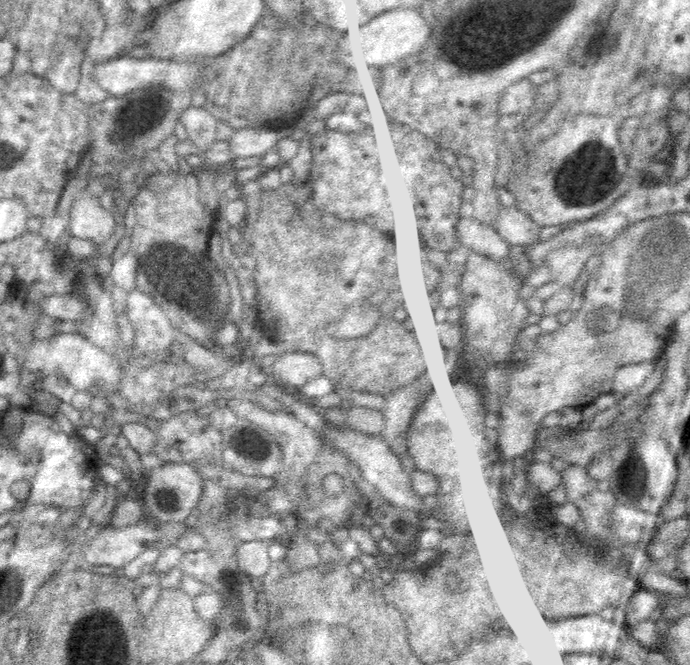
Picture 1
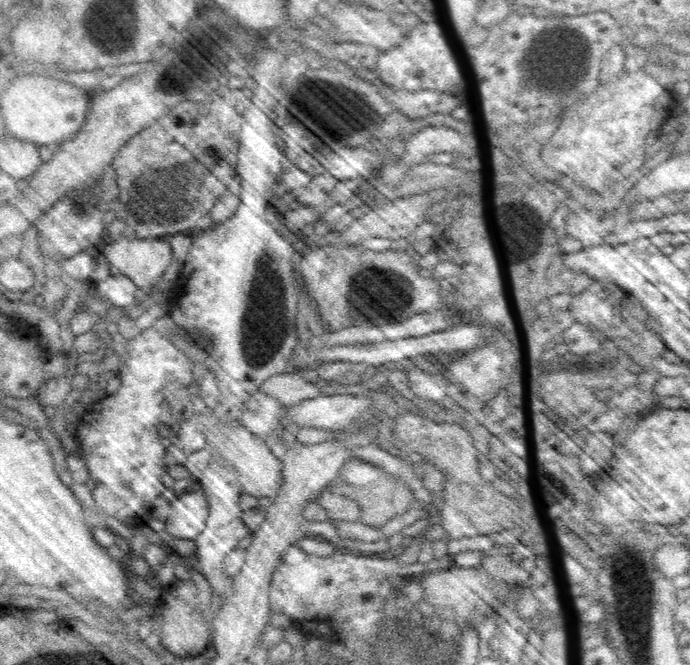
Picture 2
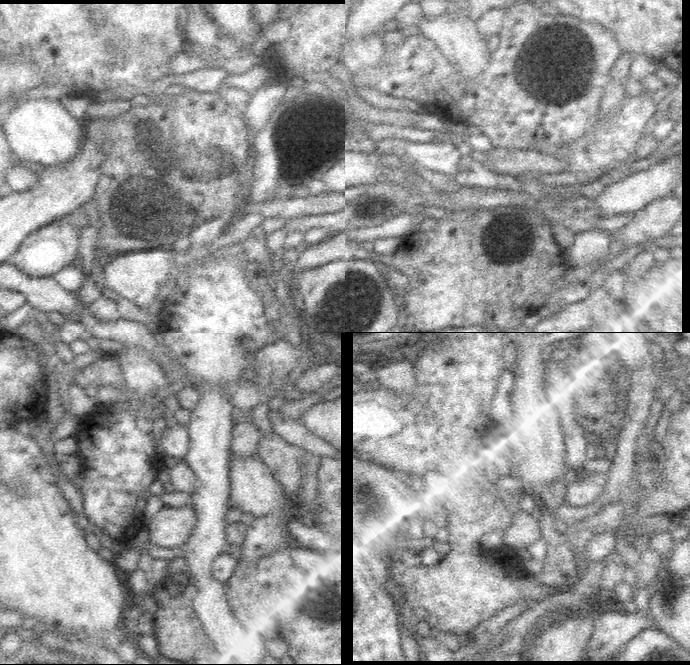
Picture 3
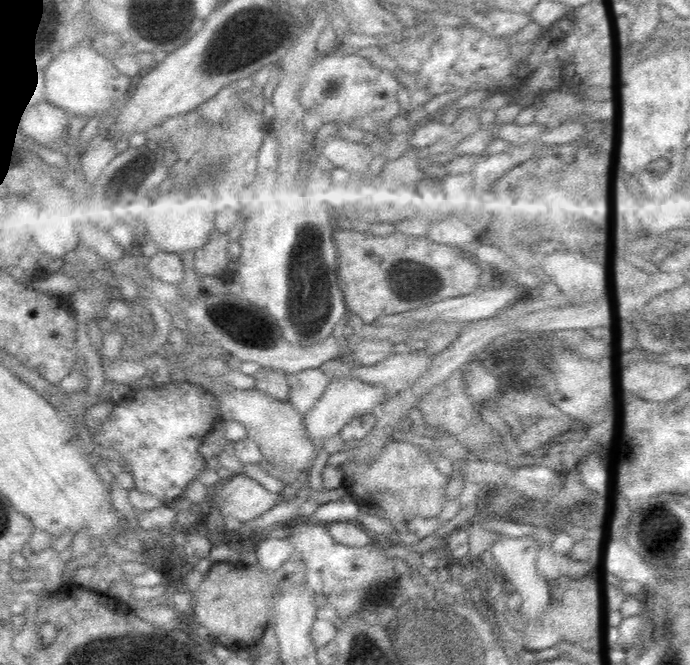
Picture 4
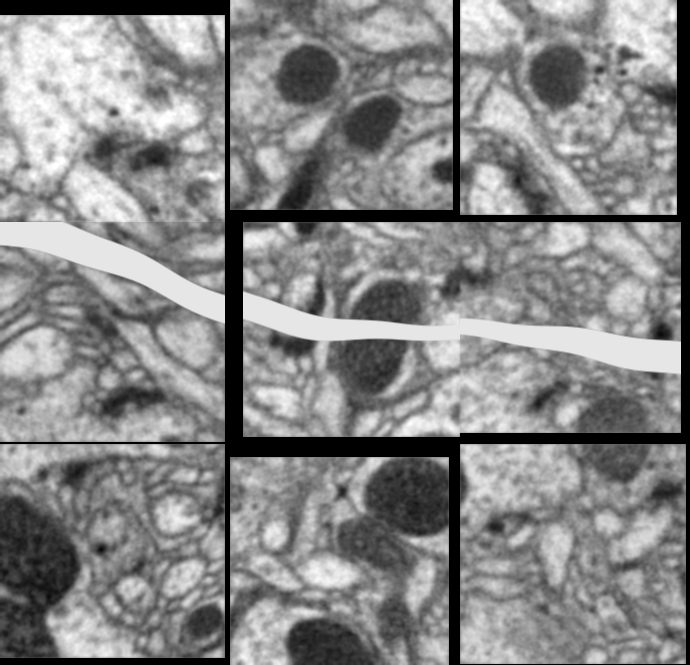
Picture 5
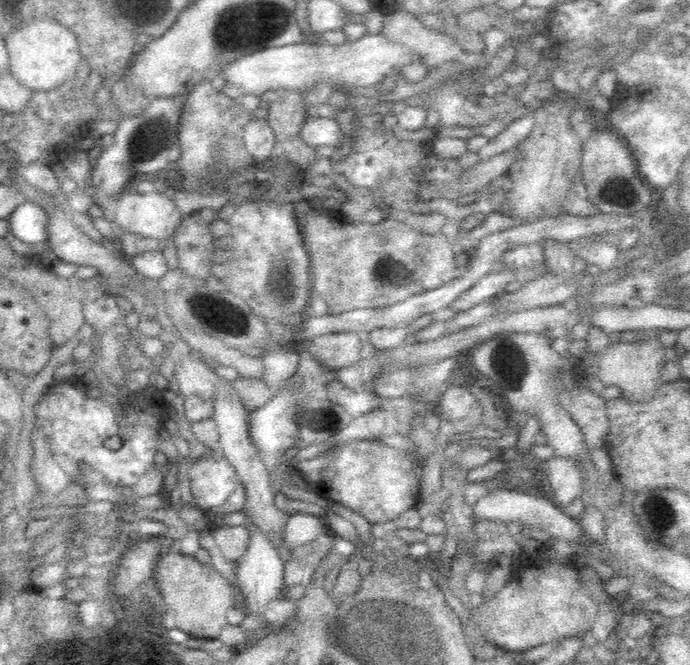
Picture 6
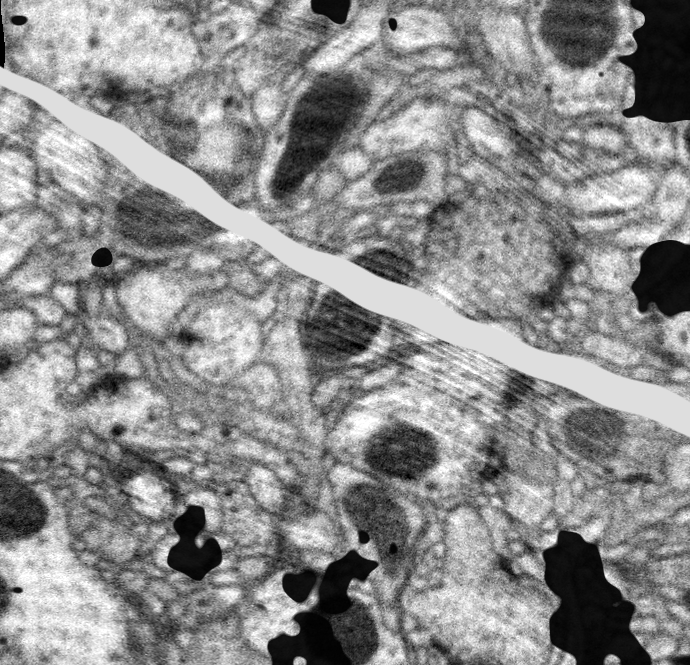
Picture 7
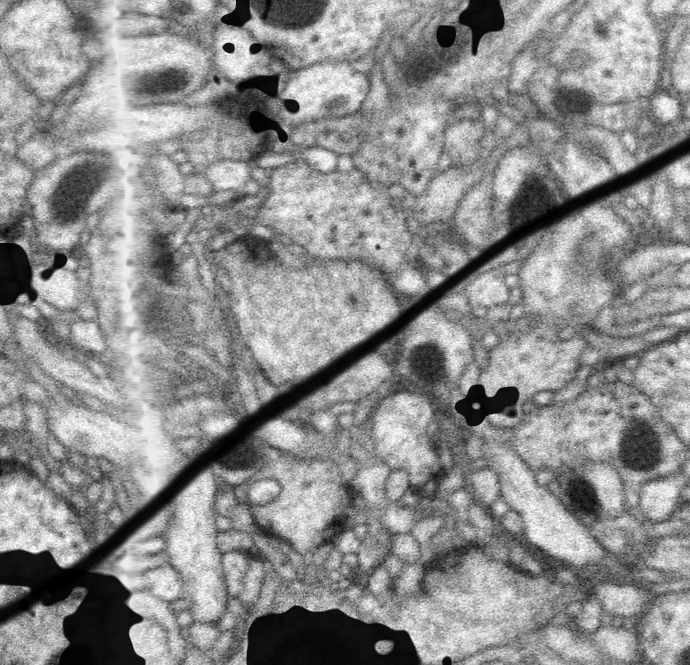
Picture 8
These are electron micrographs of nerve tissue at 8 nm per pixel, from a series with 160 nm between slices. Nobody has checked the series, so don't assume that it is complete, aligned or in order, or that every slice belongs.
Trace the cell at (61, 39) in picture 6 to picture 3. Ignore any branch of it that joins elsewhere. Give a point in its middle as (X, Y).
(40, 131)

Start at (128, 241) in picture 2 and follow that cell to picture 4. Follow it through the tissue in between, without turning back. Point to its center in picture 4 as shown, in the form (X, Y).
(174, 225)

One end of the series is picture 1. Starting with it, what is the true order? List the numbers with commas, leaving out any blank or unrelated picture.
1, 8, 6, 4, 2, 3, 7, 5

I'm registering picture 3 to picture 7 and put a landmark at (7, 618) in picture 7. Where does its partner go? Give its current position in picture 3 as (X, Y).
(19, 611)

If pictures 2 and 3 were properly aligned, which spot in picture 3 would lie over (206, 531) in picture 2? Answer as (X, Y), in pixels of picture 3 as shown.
(190, 536)

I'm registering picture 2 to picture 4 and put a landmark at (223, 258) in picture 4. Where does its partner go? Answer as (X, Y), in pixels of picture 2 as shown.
(176, 274)

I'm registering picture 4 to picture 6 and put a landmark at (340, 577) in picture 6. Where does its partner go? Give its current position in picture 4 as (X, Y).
(373, 586)

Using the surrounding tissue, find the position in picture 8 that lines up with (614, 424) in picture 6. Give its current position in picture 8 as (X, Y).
(541, 430)

